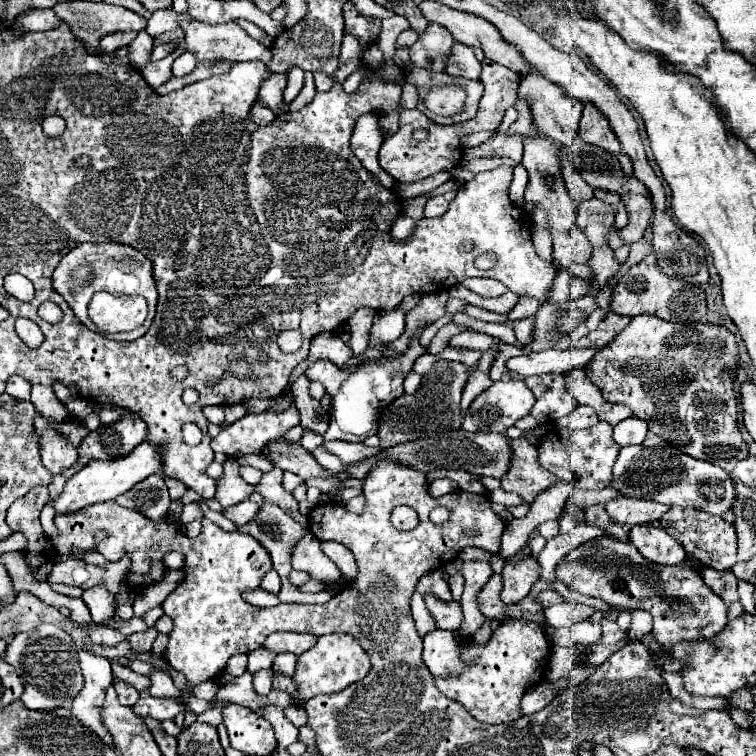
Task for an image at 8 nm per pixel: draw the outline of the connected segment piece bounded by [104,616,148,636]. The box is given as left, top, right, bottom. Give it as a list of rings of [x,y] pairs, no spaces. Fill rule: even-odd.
[[[136,616],[132,620],[126,620],[126,622],[116,620],[115,617],[112,617],[110,620],[104,622],[104,625],[118,629],[122,634],[126,634],[126,636],[130,636],[134,632],[144,632],[148,628],[146,622],[142,618],[136,618]]]

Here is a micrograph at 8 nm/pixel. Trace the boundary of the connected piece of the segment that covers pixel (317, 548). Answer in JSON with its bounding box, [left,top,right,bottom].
[292,532,342,582]

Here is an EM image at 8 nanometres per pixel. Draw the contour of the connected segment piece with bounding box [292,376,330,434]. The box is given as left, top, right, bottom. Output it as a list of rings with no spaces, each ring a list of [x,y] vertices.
[[[300,376],[292,384],[292,394],[294,394],[294,406],[300,410],[300,426],[304,430],[312,430],[316,434],[324,434],[328,430],[330,414],[322,408],[318,400],[310,396],[310,380],[306,376]]]

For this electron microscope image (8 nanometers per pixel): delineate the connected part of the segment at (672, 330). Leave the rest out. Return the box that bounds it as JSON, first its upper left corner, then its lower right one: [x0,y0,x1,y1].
[584,314,748,470]

